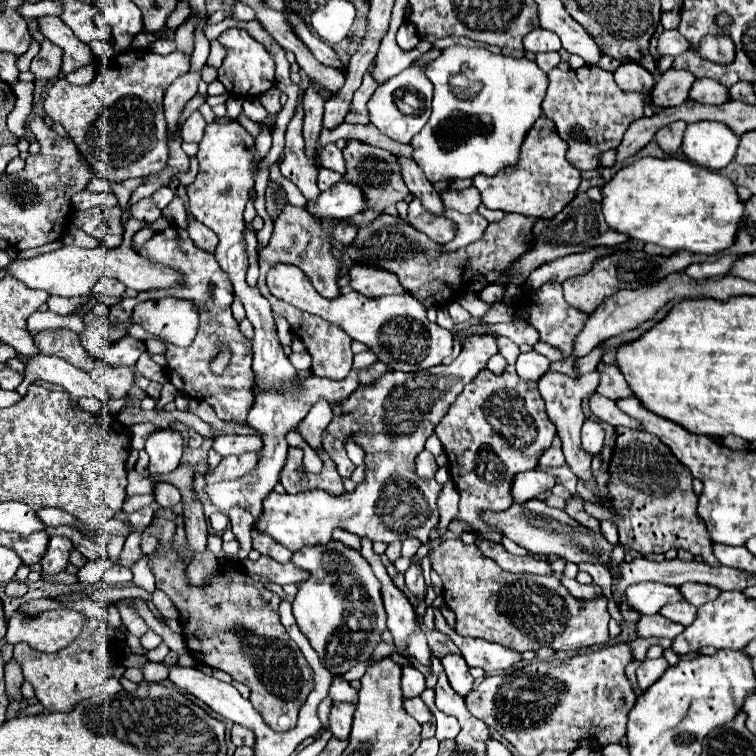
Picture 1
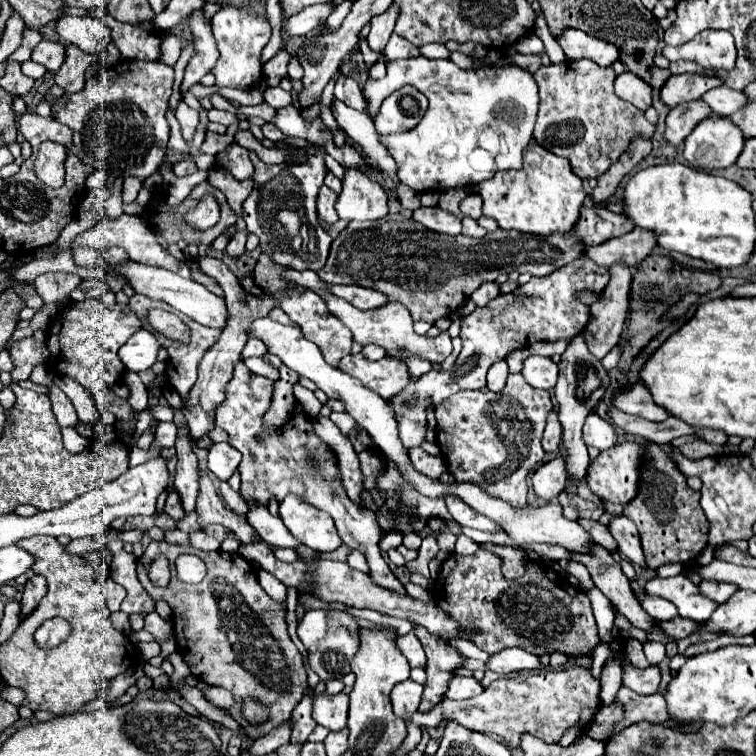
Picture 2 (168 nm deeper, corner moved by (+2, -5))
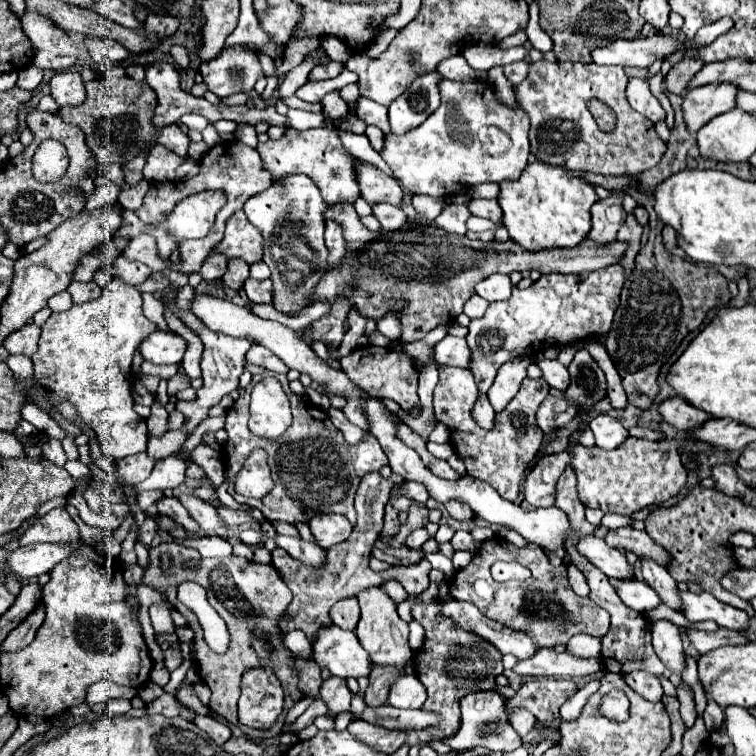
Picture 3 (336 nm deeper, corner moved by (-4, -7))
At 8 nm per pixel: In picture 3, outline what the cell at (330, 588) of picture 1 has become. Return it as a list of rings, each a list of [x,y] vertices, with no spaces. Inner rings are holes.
[[[337,625],[317,631],[317,639],[313,639],[313,657],[321,669],[329,669],[331,675],[341,679],[367,677],[371,669],[369,655],[361,647],[357,635]]]

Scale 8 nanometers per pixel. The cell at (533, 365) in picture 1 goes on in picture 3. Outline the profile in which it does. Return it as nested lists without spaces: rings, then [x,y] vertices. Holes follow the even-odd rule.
[[[535,359],[535,363],[543,371],[543,379],[547,381],[549,387],[559,389],[559,391],[567,389],[567,385],[569,385],[567,367],[563,367],[559,361],[551,361],[551,359]]]

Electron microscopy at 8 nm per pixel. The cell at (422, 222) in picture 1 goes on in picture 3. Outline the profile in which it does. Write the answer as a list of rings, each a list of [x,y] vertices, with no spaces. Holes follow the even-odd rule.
[[[447,205],[441,215],[435,219],[435,225],[445,229],[447,233],[455,233],[455,235],[465,235],[467,233],[467,227],[465,227],[465,221],[469,219],[469,209],[467,205]]]

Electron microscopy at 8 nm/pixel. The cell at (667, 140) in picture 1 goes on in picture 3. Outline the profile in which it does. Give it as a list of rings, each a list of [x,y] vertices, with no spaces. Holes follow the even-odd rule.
[[[729,83],[705,85],[689,91],[683,97],[683,105],[681,105],[683,119],[685,119],[685,125],[689,127],[689,133],[695,135],[713,117],[733,109],[737,91],[739,89]]]

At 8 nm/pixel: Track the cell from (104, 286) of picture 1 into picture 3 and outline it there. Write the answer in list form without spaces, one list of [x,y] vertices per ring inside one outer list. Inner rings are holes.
[[[73,281],[67,287],[67,291],[71,293],[73,303],[87,303],[87,301],[93,301],[101,295],[101,287],[95,281],[91,281],[91,283],[75,283]]]

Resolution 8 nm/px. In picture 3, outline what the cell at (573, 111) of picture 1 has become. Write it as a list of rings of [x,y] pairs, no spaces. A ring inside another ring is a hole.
[[[537,61],[531,65],[527,79],[515,87],[517,99],[531,117],[531,153],[535,159],[551,165],[563,165],[575,173],[595,175],[639,175],[665,153],[665,143],[641,113],[625,97],[627,75],[621,65],[601,67],[595,63],[551,63]],[[597,99],[615,111],[617,123],[611,133],[601,131],[587,103]]]

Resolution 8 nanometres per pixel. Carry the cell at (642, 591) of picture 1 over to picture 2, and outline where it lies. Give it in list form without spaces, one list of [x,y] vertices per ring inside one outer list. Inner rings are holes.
[[[677,575],[671,579],[655,577],[655,579],[647,581],[645,593],[669,599],[671,603],[675,603],[681,617],[687,617],[687,619],[693,619],[699,623],[709,621],[711,613],[719,607],[719,603],[715,603],[713,599],[701,595],[699,587],[693,585],[683,575]]]

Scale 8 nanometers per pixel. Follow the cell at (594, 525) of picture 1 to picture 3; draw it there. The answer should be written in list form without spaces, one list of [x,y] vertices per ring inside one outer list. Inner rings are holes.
[[[621,527],[621,529],[615,529],[615,531],[609,531],[605,535],[605,543],[609,547],[615,547],[615,549],[625,549],[625,551],[631,551],[635,555],[641,555],[641,557],[649,557],[649,559],[655,559],[657,563],[665,565],[669,555],[667,551],[663,551],[661,547],[657,547],[649,535],[645,531],[637,531],[633,527]]]

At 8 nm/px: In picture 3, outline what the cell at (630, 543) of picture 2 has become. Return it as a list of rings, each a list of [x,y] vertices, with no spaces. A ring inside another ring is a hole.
[[[641,557],[641,573],[643,573],[643,579],[659,593],[661,601],[673,609],[679,609],[681,607],[681,601],[679,601],[679,589],[677,589],[677,583],[675,579],[667,573],[665,567],[661,567],[657,561],[653,559],[645,559]]]

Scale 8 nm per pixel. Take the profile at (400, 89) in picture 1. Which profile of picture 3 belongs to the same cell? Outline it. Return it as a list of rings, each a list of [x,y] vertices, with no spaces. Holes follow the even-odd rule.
[[[435,71],[423,75],[415,79],[413,85],[409,85],[409,89],[389,105],[391,133],[403,135],[409,129],[415,129],[439,107],[437,81],[439,73]]]

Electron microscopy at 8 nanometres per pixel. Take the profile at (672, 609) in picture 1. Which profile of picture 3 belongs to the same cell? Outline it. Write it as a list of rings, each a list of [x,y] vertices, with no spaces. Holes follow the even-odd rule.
[[[609,579],[609,581],[613,583],[621,601],[639,613],[651,611],[661,605],[661,597],[645,581],[621,581],[621,579]]]

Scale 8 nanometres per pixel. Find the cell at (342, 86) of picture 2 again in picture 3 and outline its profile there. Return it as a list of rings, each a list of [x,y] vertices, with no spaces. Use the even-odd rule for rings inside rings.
[[[359,97],[355,113],[367,125],[377,125],[379,129],[383,129],[383,133],[389,133],[389,121],[387,121],[387,107],[385,105],[379,105],[379,103],[371,101],[371,99]]]

